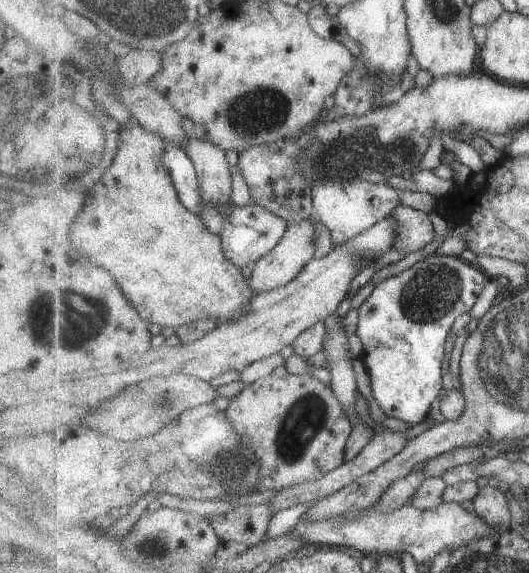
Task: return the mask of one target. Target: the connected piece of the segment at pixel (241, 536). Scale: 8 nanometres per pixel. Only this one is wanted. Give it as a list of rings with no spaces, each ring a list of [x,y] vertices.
[[[271,502],[261,505],[238,505],[223,515],[210,515],[210,521],[222,543],[228,540],[254,547],[265,538],[274,516]]]

